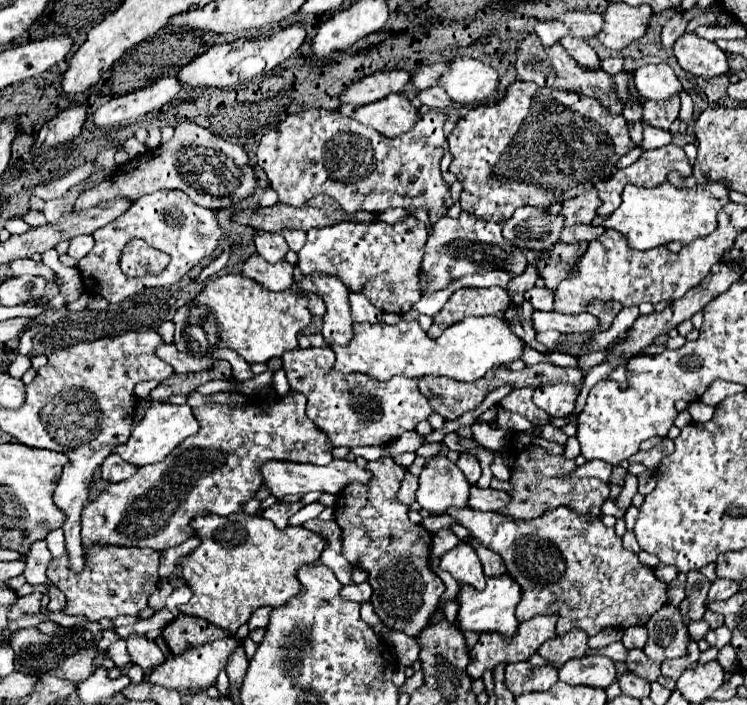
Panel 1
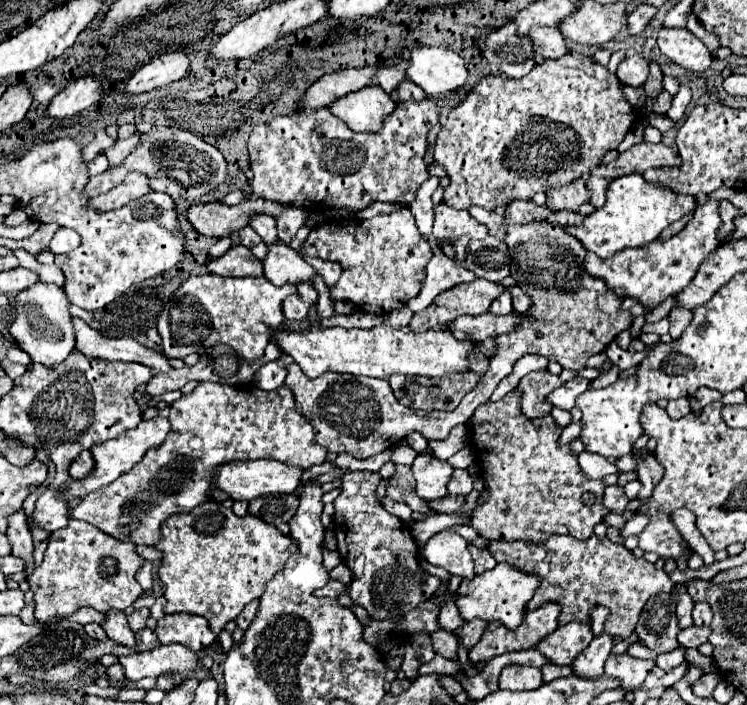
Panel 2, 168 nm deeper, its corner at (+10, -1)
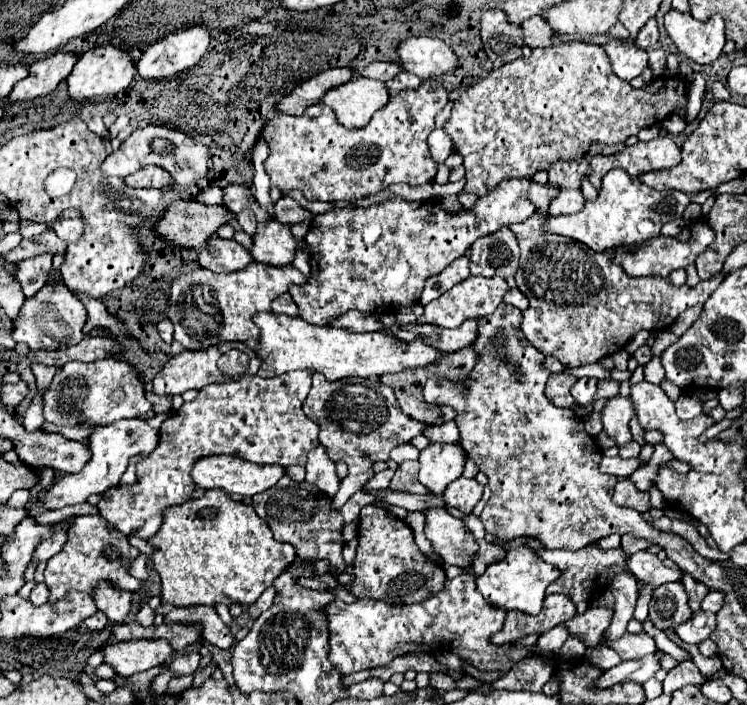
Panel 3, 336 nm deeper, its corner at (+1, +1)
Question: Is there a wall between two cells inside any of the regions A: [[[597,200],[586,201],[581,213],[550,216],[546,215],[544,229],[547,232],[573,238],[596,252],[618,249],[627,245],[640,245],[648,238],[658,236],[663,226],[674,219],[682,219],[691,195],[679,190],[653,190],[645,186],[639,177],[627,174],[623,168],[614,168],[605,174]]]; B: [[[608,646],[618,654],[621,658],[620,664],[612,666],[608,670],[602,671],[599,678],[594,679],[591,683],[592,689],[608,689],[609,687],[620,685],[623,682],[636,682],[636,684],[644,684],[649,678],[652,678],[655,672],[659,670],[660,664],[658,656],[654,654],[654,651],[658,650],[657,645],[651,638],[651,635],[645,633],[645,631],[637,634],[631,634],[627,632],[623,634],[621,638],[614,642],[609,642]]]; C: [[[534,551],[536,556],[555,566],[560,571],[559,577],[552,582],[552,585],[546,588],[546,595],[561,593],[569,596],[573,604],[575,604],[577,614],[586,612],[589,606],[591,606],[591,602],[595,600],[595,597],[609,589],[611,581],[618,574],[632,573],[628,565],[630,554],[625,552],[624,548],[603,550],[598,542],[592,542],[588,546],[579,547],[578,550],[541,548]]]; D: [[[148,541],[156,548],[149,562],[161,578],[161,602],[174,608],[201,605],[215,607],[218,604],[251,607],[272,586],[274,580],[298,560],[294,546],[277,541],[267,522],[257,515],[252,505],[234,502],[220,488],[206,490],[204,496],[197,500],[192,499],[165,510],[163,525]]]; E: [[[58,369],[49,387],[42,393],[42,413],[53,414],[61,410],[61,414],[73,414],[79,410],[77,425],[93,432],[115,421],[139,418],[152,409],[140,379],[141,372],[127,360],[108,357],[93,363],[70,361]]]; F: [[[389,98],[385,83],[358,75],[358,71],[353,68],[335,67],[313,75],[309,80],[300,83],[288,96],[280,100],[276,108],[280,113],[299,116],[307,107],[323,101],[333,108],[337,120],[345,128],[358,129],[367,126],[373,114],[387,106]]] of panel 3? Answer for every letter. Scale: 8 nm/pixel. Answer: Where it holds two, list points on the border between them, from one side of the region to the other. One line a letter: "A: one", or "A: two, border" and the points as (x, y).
A: one
B: two, border (653, 653), (648, 653), (638, 659), (622, 661)
C: one
D: one
E: one
F: two, border (358, 76), (329, 89), (322, 96), (322, 100)

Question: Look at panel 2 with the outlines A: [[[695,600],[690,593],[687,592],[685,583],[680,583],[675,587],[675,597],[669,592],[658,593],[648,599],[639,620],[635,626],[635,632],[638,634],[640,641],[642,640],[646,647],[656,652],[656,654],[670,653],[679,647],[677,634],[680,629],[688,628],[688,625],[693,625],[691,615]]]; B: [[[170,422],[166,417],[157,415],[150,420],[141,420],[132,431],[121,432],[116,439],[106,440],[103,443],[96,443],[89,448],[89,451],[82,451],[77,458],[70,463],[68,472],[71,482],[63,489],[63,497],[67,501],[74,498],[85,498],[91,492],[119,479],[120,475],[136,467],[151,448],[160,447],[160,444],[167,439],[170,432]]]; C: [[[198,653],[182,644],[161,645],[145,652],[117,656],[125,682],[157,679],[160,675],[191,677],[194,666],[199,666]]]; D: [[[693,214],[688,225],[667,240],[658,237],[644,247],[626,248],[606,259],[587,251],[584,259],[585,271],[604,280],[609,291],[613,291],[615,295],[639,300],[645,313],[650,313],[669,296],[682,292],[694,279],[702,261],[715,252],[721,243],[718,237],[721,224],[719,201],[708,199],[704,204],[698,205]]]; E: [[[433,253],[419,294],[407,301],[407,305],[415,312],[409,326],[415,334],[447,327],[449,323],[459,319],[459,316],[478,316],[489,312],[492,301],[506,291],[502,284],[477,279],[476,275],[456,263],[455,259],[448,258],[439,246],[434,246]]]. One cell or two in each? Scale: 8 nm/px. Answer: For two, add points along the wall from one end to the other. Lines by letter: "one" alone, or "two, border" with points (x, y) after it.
A: two, border (674, 597), (675, 616), (680, 628)
B: two, border (89, 450), (94, 461), (92, 470), (82, 478), (71, 479)
C: one
D: one
E: two, border (476, 279), (458, 283), (449, 289), (445, 289), (424, 309), (415, 313)

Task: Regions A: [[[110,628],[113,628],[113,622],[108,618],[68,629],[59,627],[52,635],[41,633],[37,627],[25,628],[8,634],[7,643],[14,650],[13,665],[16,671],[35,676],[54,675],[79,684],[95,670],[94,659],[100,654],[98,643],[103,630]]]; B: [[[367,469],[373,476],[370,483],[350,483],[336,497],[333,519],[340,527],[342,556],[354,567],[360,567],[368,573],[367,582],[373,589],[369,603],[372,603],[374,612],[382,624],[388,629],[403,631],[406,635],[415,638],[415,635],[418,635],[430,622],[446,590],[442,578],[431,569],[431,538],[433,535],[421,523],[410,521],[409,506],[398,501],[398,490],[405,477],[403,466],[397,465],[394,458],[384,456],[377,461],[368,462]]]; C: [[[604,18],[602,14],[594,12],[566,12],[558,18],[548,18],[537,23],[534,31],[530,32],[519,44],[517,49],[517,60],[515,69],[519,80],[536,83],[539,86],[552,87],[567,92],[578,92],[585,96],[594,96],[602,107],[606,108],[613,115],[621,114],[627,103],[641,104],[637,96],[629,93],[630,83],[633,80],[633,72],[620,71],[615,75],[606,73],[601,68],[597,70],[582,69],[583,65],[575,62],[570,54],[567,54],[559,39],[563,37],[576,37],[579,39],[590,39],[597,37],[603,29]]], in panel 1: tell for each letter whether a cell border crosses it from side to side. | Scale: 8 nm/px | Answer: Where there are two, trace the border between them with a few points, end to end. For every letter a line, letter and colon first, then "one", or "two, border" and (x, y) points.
A: one
B: one
C: two, border (534, 31), (546, 46), (558, 44)

